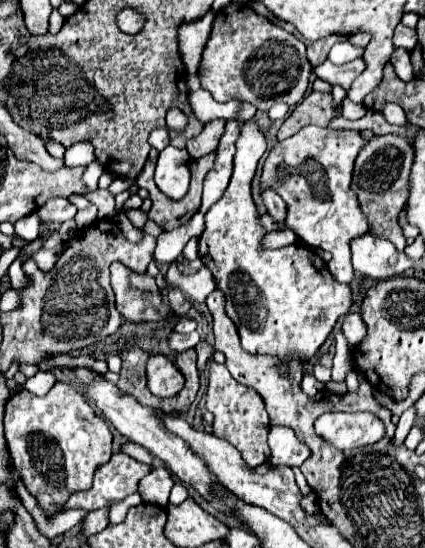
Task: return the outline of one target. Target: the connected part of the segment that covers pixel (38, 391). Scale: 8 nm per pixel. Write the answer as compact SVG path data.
M38 370L36 376L32 376L32 378L26 380L24 388L30 390L32 394L36 394L36 396L44 396L44 394L54 386L54 382L56 382L56 380L54 380L54 376L52 376L50 372L42 372L42 370Z

